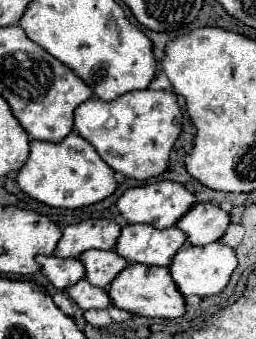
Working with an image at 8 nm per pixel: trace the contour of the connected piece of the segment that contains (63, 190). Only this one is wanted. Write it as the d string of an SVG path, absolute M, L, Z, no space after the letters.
M69 133L59 143L49 141L31 141L29 143L29 159L17 173L17 185L29 197L59 209L77 209L93 205L105 197L109 197L115 187L115 171L107 167L107 163L97 155L91 143L87 143L81 135Z

